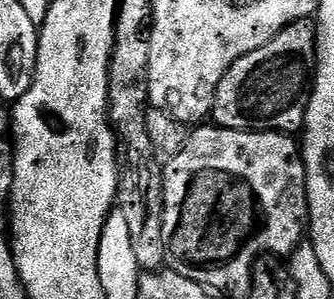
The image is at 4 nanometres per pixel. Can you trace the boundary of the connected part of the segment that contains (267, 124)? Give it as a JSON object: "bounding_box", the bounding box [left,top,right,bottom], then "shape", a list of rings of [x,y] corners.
{"bounding_box":[211,20,317,134],"shape":[[[300,20],[291,26],[287,26],[279,35],[273,39],[267,46],[263,46],[259,50],[255,50],[246,56],[240,56],[239,59],[231,66],[231,70],[227,70],[227,74],[223,78],[223,82],[217,91],[217,100],[213,103],[211,120],[216,127],[230,128],[231,130],[239,130],[240,132],[283,132],[286,134],[297,134],[305,127],[305,115],[309,109],[309,99],[313,97],[313,85],[317,74],[317,30],[309,20]]]}

